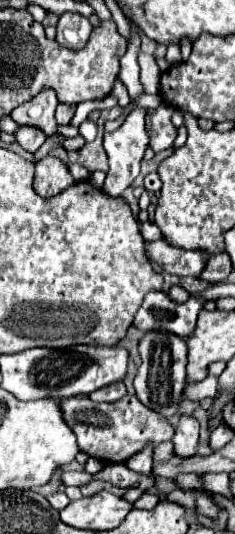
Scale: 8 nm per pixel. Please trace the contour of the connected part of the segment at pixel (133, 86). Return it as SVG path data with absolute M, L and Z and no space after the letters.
M132 24L132 44L120 60L120 74L118 74L120 80L128 86L126 90L128 90L130 102L134 102L138 96L144 94L144 88L140 84L140 78L138 78L138 62L136 62L138 50L140 50L140 36L138 36L138 28Z

